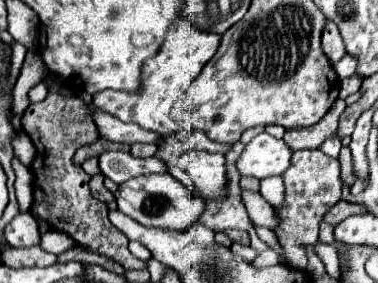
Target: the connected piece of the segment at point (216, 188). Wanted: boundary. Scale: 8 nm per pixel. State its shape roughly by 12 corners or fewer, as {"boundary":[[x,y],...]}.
{"boundary":[[192,150],[176,165],[206,196],[222,198],[222,154]]}

